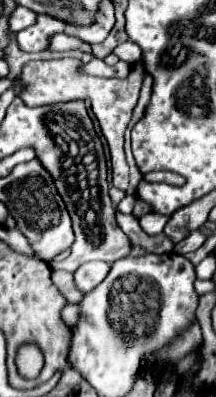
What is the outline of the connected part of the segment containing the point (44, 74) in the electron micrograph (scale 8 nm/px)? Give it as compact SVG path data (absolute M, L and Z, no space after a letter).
M55 59L55 61L31 61L23 67L21 81L27 85L23 93L23 101L31 107L37 105L51 105L51 103L67 103L71 99L83 99L91 103L91 109L101 125L101 131L109 143L111 151L112 183L117 189L127 189L129 185L129 167L125 163L125 129L131 121L133 109L139 101L141 81L143 81L143 63L135 63L133 71L127 79L101 79L101 77L89 77L77 73L77 67L81 61L77 59Z

